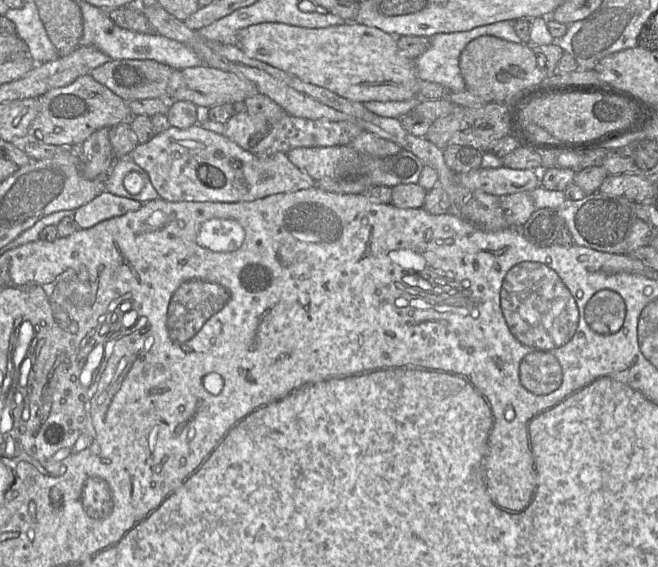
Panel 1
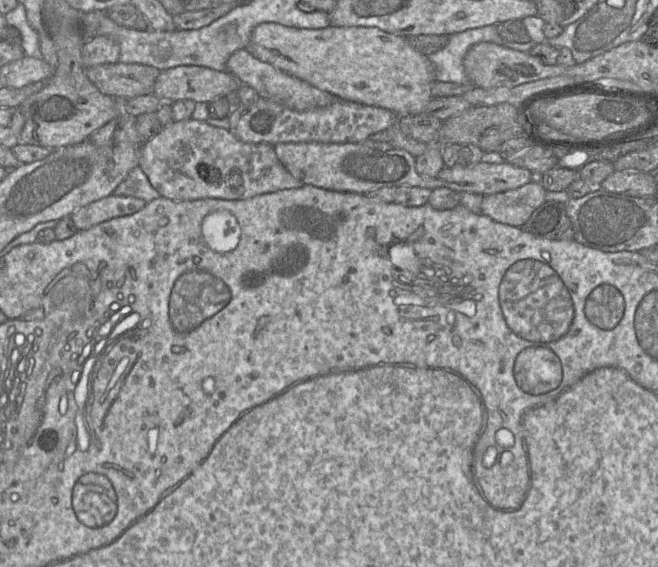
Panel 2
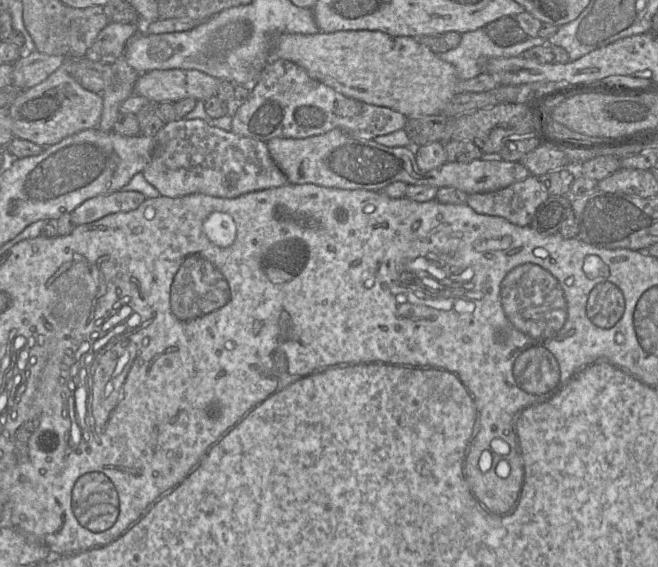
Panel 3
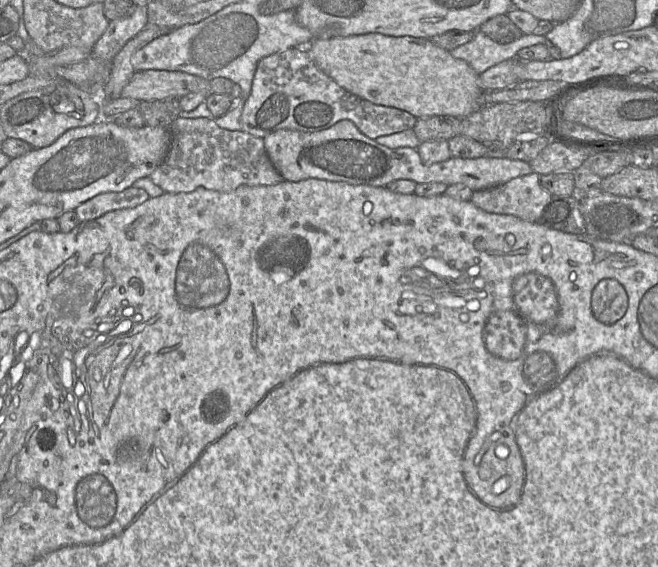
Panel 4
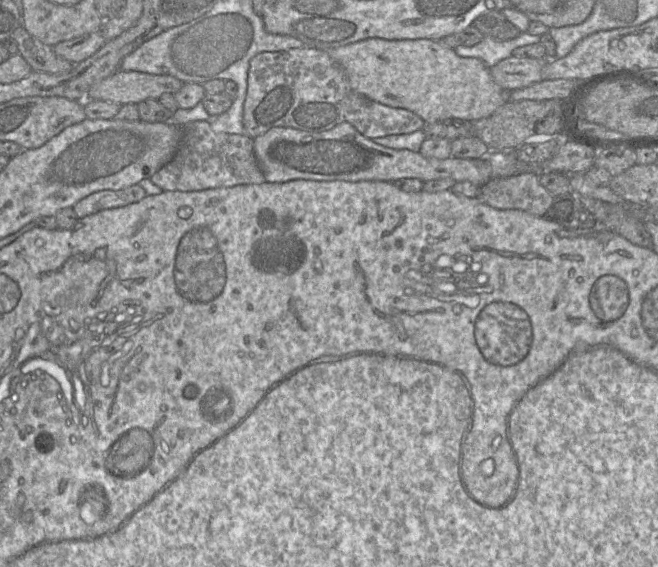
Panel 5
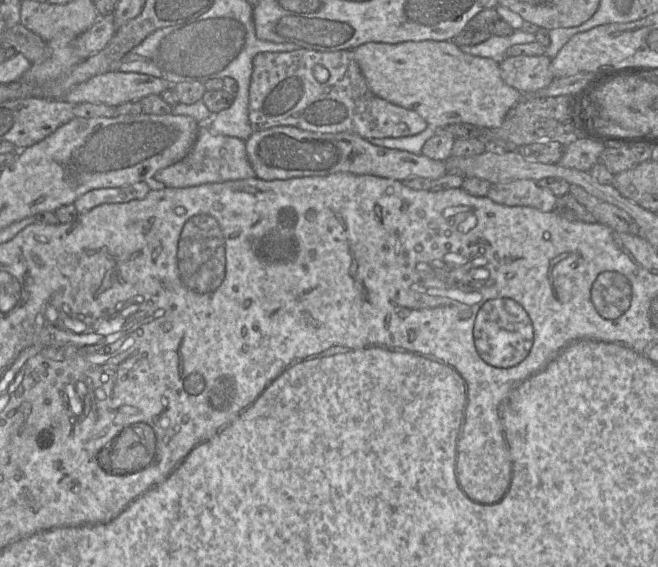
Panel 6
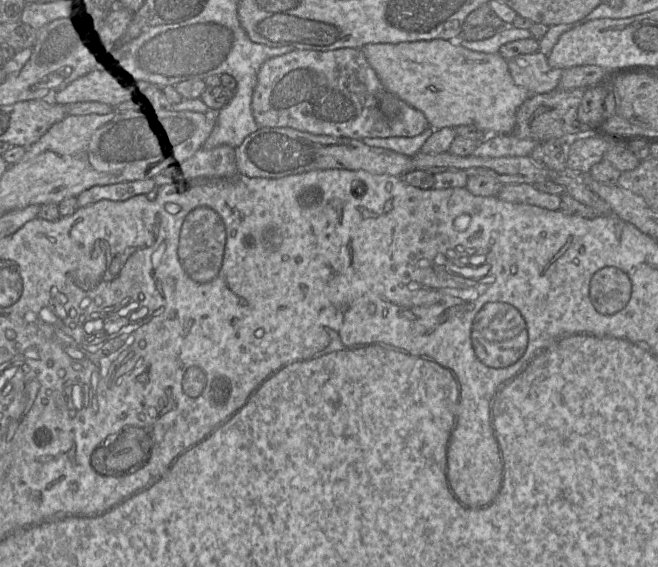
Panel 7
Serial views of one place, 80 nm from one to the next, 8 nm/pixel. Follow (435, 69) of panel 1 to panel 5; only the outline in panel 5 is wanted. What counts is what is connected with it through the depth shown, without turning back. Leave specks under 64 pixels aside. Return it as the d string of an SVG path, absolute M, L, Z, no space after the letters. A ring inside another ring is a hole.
M520 33L516 38L505 41L484 36L476 45L459 46L454 48L454 51L461 57L478 58L490 68L501 60L511 57L515 48L536 43L540 43L540 36L529 33Z

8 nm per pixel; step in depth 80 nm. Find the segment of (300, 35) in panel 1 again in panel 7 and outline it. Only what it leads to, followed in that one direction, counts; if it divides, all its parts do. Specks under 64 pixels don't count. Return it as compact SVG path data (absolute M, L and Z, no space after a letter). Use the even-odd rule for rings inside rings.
M432 39L397 44L371 43L360 49L382 85L389 92L421 111L433 129L474 125L487 134L510 134L515 126L518 108L530 97L530 93L525 88L515 84L507 60L499 53L473 51L457 44L455 40Z

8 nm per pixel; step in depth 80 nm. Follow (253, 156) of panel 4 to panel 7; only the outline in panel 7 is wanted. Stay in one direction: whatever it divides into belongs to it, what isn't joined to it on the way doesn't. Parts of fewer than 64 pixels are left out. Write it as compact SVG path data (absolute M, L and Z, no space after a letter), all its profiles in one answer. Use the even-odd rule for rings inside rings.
M227 145L200 148L192 156L165 168L161 174L168 180L190 178L223 178L238 173L235 148Z

